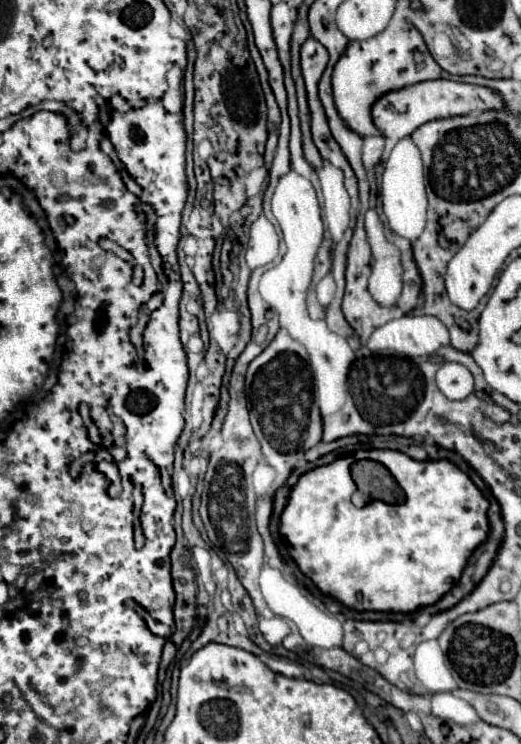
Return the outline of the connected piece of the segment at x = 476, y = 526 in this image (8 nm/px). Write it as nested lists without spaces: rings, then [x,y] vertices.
[[[364,450],[354,456],[354,460],[360,458],[382,462],[404,490],[404,502],[386,504],[370,500],[366,506],[356,508],[350,500],[356,492],[356,484],[350,480],[350,456],[340,456],[326,466],[318,466],[302,474],[292,486],[280,516],[280,532],[290,544],[290,556],[322,594],[336,598],[352,610],[414,612],[420,606],[434,604],[456,586],[472,550],[486,540],[488,500],[450,460],[418,462],[398,450]]]

